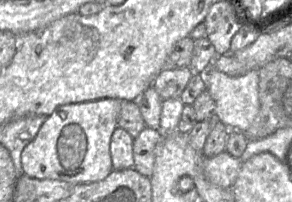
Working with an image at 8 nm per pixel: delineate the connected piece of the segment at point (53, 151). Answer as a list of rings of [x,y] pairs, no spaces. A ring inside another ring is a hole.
[[[100,99],[62,105],[42,124],[35,138],[21,153],[23,174],[36,179],[53,179],[72,185],[104,180],[113,170],[110,142],[118,127],[121,100]]]

